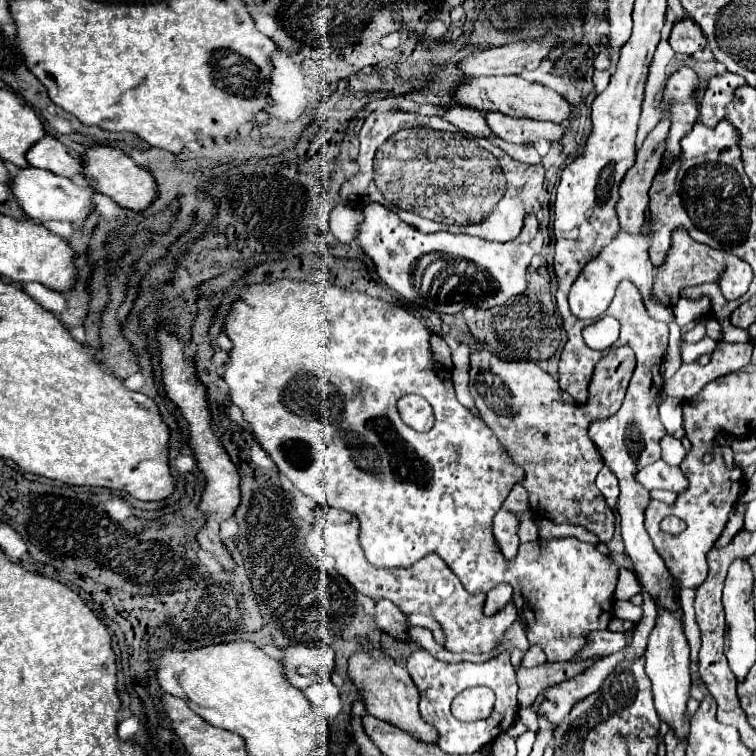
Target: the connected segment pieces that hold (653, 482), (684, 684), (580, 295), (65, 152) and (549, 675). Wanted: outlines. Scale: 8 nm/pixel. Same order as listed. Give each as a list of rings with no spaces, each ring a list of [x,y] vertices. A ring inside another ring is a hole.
[[[662,460],[638,470],[636,482],[640,482],[646,490],[662,488],[662,490],[672,490],[672,492],[682,492],[688,486],[678,466],[668,466]]]
[[[658,610],[656,626],[648,636],[648,648],[646,648],[646,674],[652,680],[652,692],[654,692],[654,704],[678,736],[688,734],[688,726],[684,724],[684,712],[686,712],[686,702],[690,698],[690,654],[688,654],[688,642],[684,636],[684,624],[682,624],[682,612],[668,612],[668,610]]]
[[[646,216],[644,220],[644,226],[640,230],[640,234],[628,234],[626,230],[618,230],[618,234],[612,238],[612,242],[592,260],[588,262],[580,276],[576,278],[576,282],[572,284],[570,288],[570,296],[568,296],[568,302],[570,302],[570,310],[576,318],[580,320],[598,320],[610,306],[612,298],[614,298],[614,292],[618,288],[618,284],[622,280],[630,280],[632,284],[638,286],[638,290],[642,294],[646,294],[646,308],[650,312],[650,316],[654,320],[660,320],[660,322],[668,322],[672,318],[672,308],[666,308],[662,306],[660,302],[656,302],[652,298],[650,302],[650,294],[652,294],[652,282],[654,282],[654,264],[650,260],[650,244],[652,244],[652,216]]]
[[[44,136],[36,146],[28,148],[26,160],[30,166],[52,170],[54,174],[60,176],[72,176],[72,174],[82,174],[82,162],[80,154],[76,150],[70,150],[62,146],[58,140]]]
[[[544,662],[534,668],[520,668],[518,670],[518,702],[522,708],[532,706],[538,692],[552,684],[560,684],[576,674],[580,674],[586,664],[570,664],[570,662]]]

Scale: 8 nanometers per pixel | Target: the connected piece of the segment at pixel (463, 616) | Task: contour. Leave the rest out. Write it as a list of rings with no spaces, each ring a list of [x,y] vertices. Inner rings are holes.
[[[316,508],[316,526],[324,536],[324,552],[334,558],[336,570],[364,596],[392,600],[402,612],[434,616],[446,632],[446,648],[450,652],[490,652],[504,630],[516,620],[518,611],[514,604],[506,604],[494,616],[484,616],[482,606],[486,594],[468,594],[456,574],[436,556],[416,562],[410,568],[374,568],[366,562],[358,544],[358,520],[338,508]]]

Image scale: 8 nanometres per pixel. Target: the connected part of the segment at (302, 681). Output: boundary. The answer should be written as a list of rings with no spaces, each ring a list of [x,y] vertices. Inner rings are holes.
[[[286,646],[282,650],[282,670],[286,680],[296,688],[306,688],[316,680],[328,678],[334,672],[334,652],[328,646],[306,648]]]

